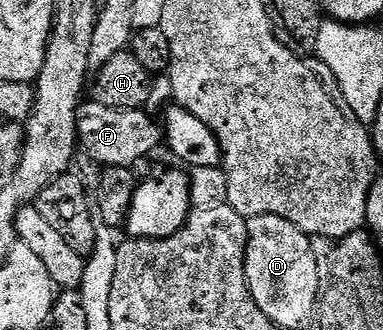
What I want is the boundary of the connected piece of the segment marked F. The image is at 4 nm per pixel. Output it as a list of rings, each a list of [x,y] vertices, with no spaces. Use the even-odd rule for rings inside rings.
[[[87,100],[78,107],[78,145],[98,167],[118,165],[133,167],[164,141],[164,129],[149,117],[146,109],[104,107],[98,101]]]

